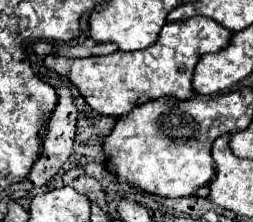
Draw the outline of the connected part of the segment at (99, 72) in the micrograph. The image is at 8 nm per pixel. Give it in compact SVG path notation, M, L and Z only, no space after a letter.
M191 17L179 23L167 23L155 45L143 51L115 51L103 57L87 57L87 59L67 59L49 55L45 57L45 65L57 71L61 77L69 77L69 81L79 89L85 101L101 115L123 117L137 105L143 105L151 99L159 97L175 97L179 101L191 99L193 91L193 69L201 55L221 51L231 41L231 31L207 17Z

